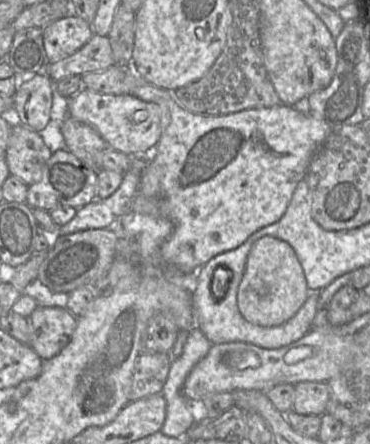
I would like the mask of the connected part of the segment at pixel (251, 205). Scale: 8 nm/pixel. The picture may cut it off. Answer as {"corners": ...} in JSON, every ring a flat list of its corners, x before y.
{"corners":[[137,75,136,87,132,94,143,101,155,103,162,109,162,134,155,146,151,161,142,173,138,191,148,198,155,199,160,212,173,223,173,232,162,244,159,255,163,265,178,275,195,276,197,271,216,255,236,249,257,230,280,220,298,183,306,176,313,155,332,132,331,126,324,120,314,117,311,113,302,114,293,106,282,103,273,107,247,109,226,115,195,114,178,103,174,91,156,87,145,81,140,75]]}

